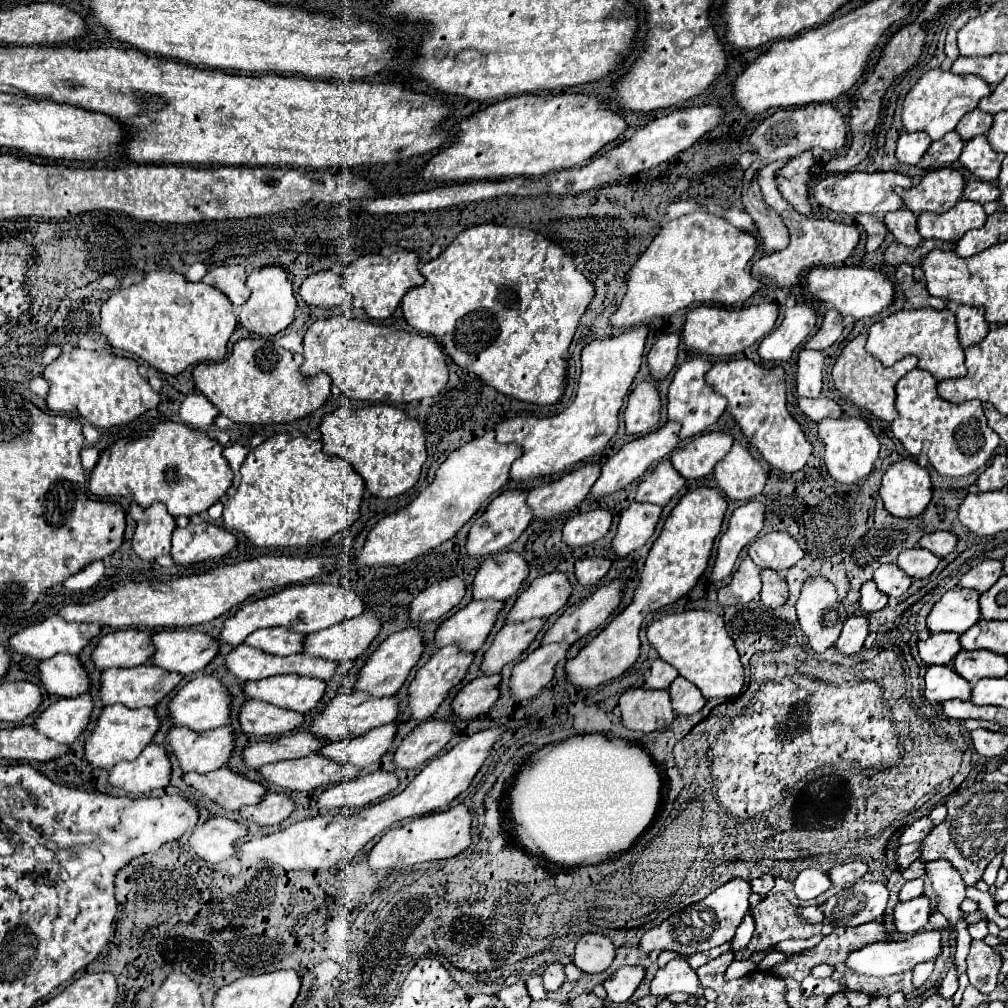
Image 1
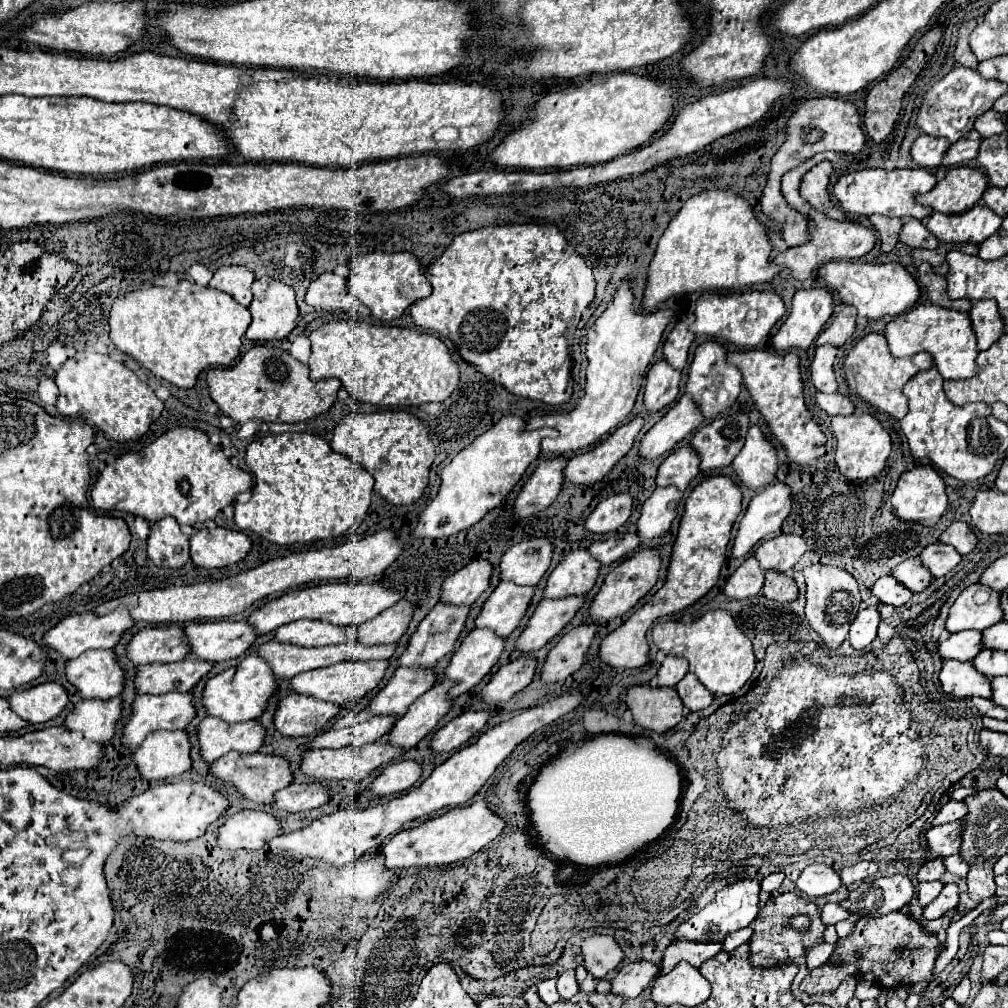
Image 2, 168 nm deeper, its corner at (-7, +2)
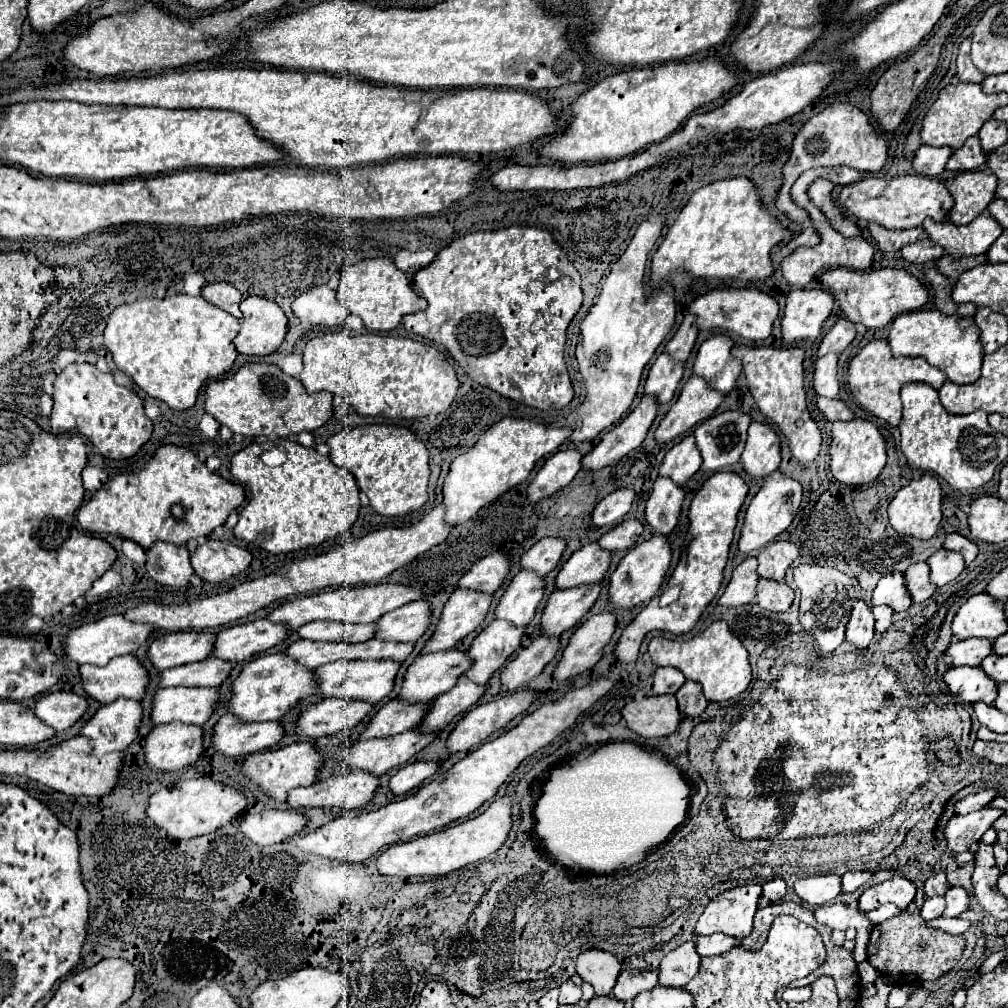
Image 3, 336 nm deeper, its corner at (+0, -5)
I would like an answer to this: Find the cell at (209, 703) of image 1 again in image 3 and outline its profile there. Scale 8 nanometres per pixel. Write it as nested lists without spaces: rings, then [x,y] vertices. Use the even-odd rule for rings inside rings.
[[[262,654],[244,664],[240,676],[230,688],[228,714],[240,722],[266,722],[282,718],[298,700],[316,694],[316,682],[312,672],[296,664],[286,654]]]

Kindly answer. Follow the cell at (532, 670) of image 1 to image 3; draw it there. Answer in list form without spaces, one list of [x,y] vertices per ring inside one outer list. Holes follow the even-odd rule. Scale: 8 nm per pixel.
[[[602,612],[590,616],[568,640],[558,666],[554,668],[554,680],[568,680],[590,670],[602,656],[602,648],[610,642],[616,628],[616,616]]]

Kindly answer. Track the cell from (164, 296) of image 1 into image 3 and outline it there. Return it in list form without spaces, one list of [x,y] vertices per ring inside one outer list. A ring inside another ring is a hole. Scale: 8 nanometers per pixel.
[[[172,294],[162,300],[146,298],[118,306],[106,322],[104,346],[114,356],[116,368],[132,376],[148,396],[186,410],[194,406],[204,382],[232,368],[238,356],[232,340],[238,332],[240,320],[202,296]]]

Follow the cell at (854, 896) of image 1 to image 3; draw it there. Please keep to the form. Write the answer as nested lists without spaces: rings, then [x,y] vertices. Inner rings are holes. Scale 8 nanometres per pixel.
[[[896,876],[892,880],[886,880],[882,884],[864,890],[862,896],[858,898],[858,910],[866,914],[888,902],[896,904],[900,910],[906,910],[908,904],[914,900],[914,894],[916,894],[916,886],[910,880]]]

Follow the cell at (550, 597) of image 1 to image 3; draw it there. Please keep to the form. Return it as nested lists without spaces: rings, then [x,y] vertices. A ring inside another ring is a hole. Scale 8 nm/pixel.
[[[596,542],[586,544],[562,564],[556,576],[556,590],[596,584],[604,578],[608,566],[610,566],[610,554],[602,550]]]

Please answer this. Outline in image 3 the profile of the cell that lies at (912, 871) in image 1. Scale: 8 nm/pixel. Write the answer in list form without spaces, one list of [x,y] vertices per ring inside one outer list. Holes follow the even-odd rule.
[[[934,872],[928,876],[926,884],[924,884],[924,892],[926,896],[944,896],[944,892],[948,890],[948,882],[946,882],[946,874],[944,872]]]

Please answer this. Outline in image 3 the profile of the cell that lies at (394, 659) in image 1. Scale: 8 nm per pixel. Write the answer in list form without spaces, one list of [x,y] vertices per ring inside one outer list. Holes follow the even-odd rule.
[[[464,588],[454,590],[452,598],[448,598],[448,602],[444,604],[434,634],[424,644],[420,654],[454,648],[464,636],[468,636],[480,626],[488,612],[490,600],[492,600],[490,594]]]

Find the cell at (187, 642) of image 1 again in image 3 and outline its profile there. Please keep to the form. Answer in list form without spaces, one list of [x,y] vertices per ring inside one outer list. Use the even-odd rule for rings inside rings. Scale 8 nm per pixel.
[[[266,618],[224,628],[214,638],[212,656],[228,662],[242,662],[254,654],[270,650],[288,636],[288,630]]]

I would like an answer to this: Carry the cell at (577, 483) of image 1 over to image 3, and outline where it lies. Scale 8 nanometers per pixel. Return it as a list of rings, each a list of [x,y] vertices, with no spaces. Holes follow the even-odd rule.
[[[644,396],[640,404],[618,426],[606,432],[600,444],[582,458],[582,470],[602,470],[638,448],[646,438],[646,432],[652,426],[656,412],[658,404],[652,398]]]

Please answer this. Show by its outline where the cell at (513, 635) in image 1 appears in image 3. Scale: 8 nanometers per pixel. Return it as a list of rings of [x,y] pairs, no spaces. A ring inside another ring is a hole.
[[[600,582],[552,592],[542,612],[540,632],[548,638],[558,638],[562,632],[574,628],[578,620],[592,608],[598,594]]]

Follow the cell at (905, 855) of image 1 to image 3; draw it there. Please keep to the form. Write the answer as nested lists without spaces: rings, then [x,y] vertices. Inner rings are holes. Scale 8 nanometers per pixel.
[[[984,808],[966,816],[952,816],[944,826],[946,846],[952,854],[966,852],[982,834],[994,824],[994,820],[1002,814],[1002,810]]]

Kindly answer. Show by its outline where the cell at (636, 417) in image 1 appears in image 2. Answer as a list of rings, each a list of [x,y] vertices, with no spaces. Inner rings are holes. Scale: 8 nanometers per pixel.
[[[657,361],[649,373],[645,383],[645,409],[649,413],[655,413],[669,403],[675,401],[681,385],[681,371],[673,369],[667,361]]]

